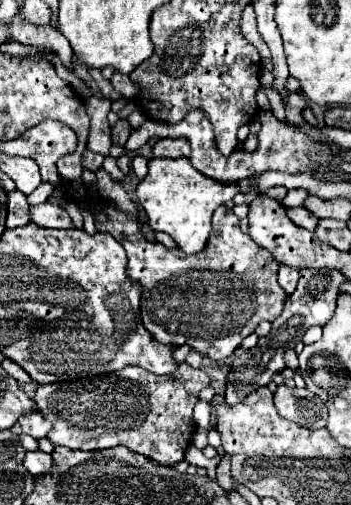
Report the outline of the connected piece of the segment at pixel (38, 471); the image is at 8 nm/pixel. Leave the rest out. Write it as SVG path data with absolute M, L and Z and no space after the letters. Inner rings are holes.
M25 451L23 465L31 475L45 475L45 471L49 471L51 463L53 463L53 459L45 451Z

